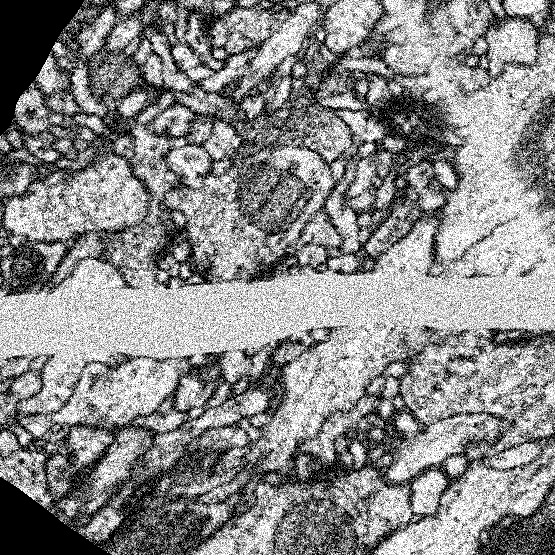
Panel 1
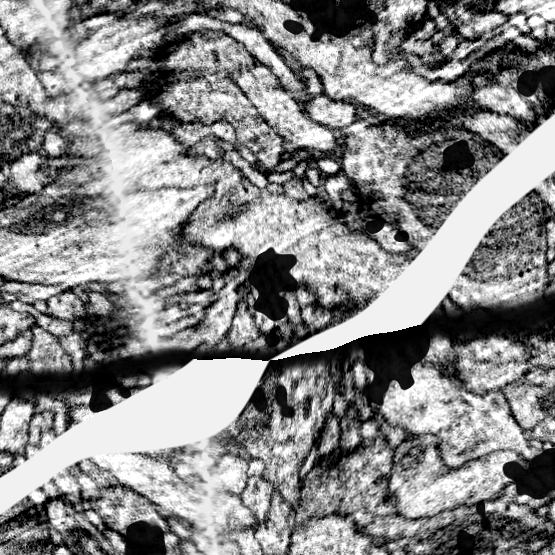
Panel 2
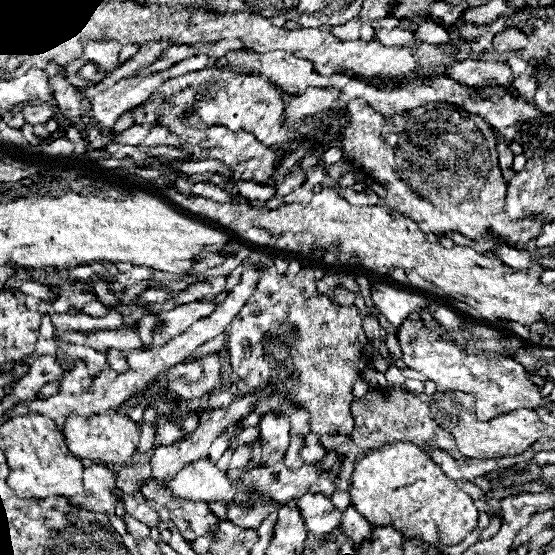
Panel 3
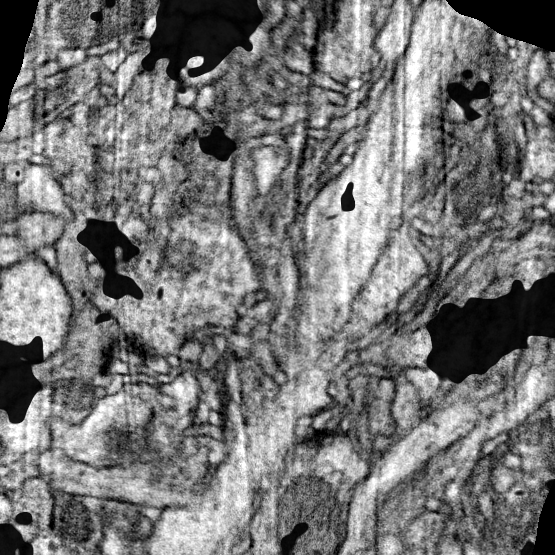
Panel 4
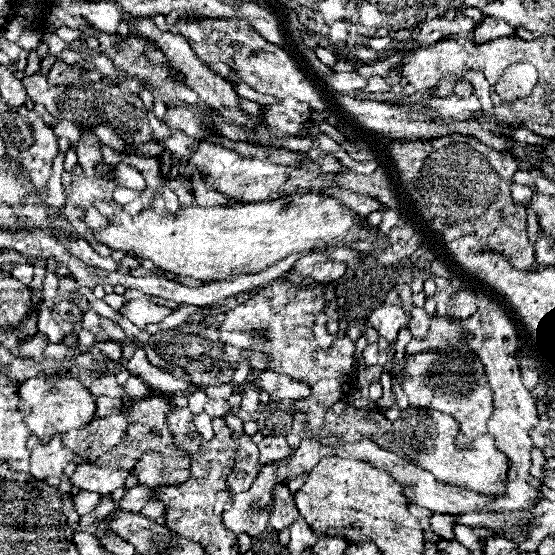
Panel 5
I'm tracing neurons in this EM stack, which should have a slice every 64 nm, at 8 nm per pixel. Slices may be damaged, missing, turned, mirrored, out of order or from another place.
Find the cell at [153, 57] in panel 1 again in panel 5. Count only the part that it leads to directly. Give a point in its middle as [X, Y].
[252, 512]

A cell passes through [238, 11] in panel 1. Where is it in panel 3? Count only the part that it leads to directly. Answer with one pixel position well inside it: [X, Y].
[191, 520]

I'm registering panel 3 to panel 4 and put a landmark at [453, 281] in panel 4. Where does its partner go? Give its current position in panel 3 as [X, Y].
[160, 159]

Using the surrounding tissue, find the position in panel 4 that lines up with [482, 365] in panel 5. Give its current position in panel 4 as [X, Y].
[124, 467]

